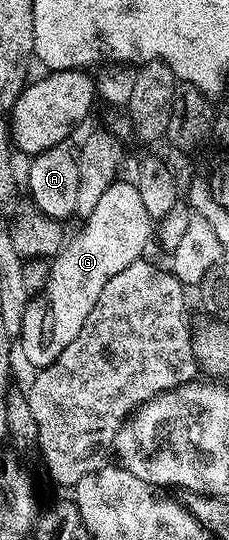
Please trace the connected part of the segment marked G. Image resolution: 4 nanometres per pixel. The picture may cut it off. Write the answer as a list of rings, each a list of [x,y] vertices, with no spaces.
[[[117,179],[113,182],[110,188],[102,193],[101,200],[98,201],[94,212],[85,216],[83,223],[82,229],[73,238],[71,236],[63,250],[51,260],[42,297],[33,298],[25,310],[18,339],[19,343],[21,342],[20,351],[32,369],[49,367],[51,363],[56,363],[66,346],[78,337],[78,333],[81,332],[87,317],[94,309],[94,304],[98,301],[99,294],[102,293],[106,282],[115,274],[126,269],[128,265],[139,262],[145,256],[143,253],[147,249],[150,239],[152,241],[154,237],[154,220],[146,212],[142,195],[138,192],[135,182],[131,180]]]

